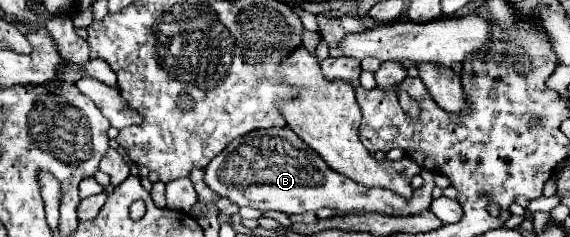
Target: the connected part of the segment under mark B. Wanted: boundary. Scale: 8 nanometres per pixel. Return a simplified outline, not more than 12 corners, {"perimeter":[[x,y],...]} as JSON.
{"perimeter":[[258,129],[204,169],[238,207],[418,215],[404,201],[328,169],[292,129]]}

